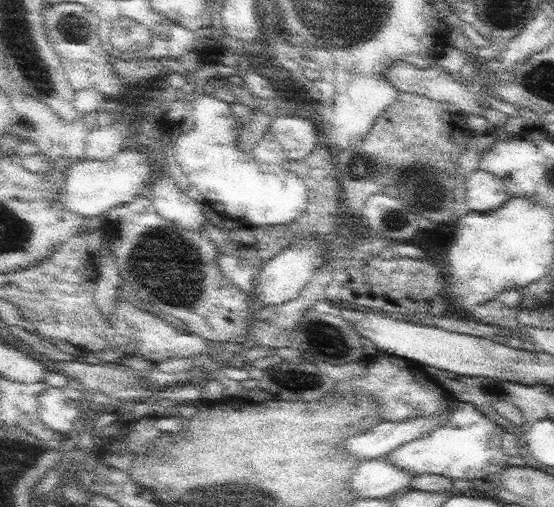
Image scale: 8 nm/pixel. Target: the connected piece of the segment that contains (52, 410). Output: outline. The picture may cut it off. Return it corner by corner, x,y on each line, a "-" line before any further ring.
47,386
39,397
39,414
46,427
66,436
75,429
81,412
78,400
66,395
63,388

